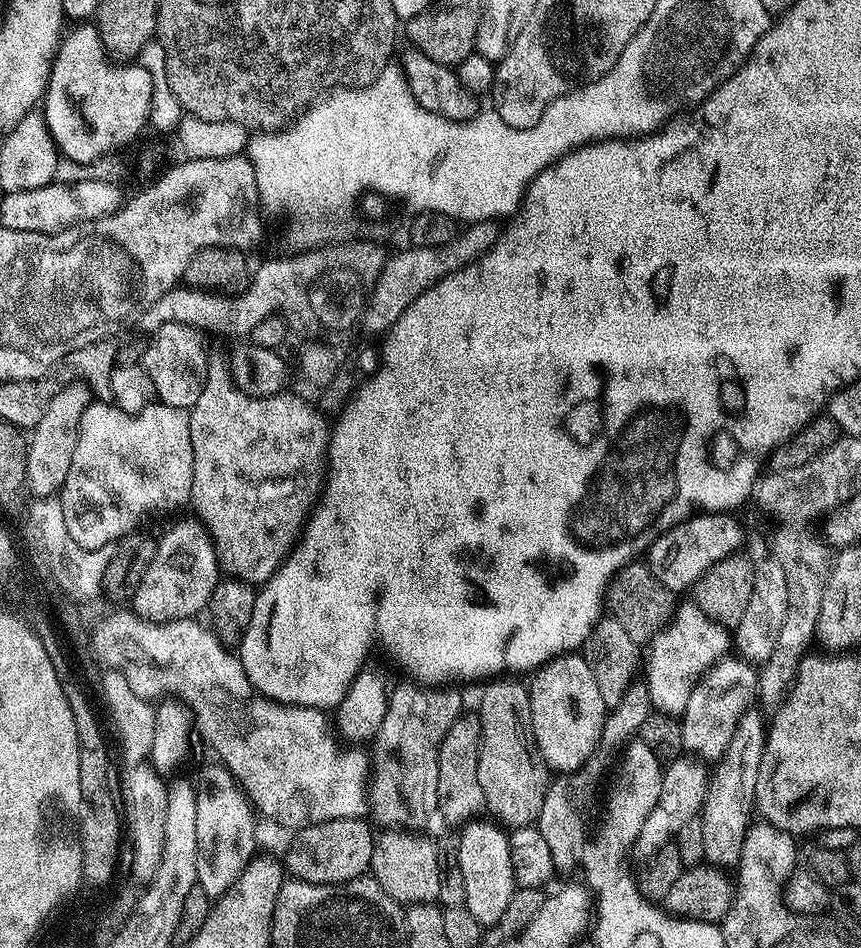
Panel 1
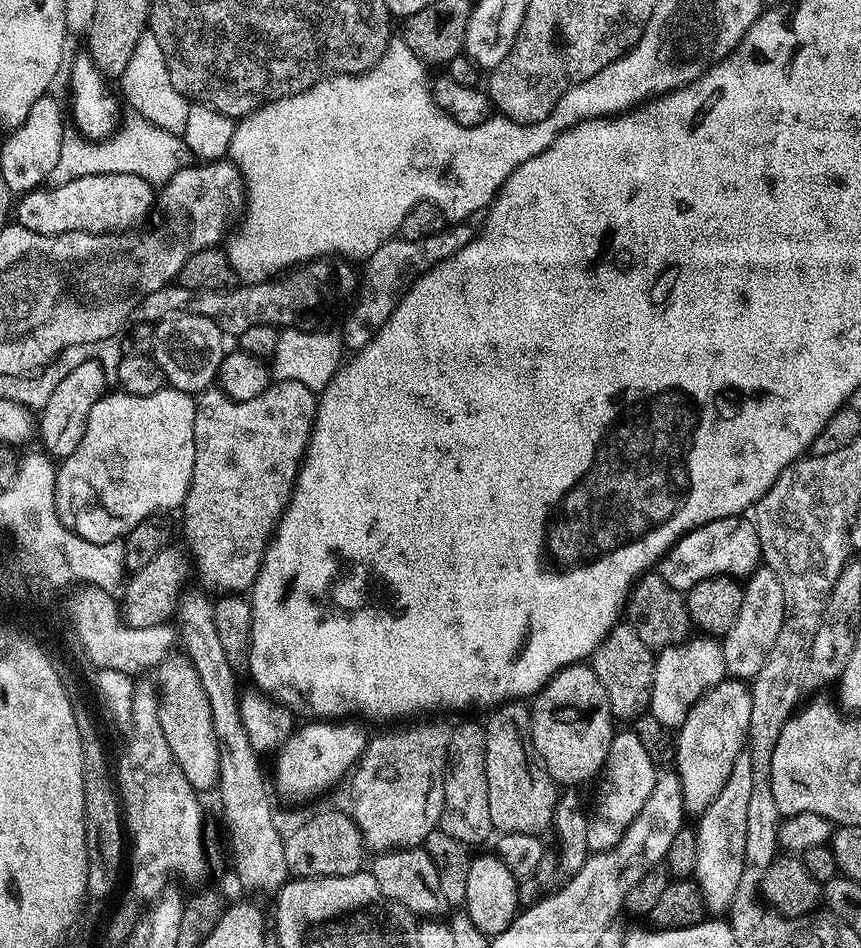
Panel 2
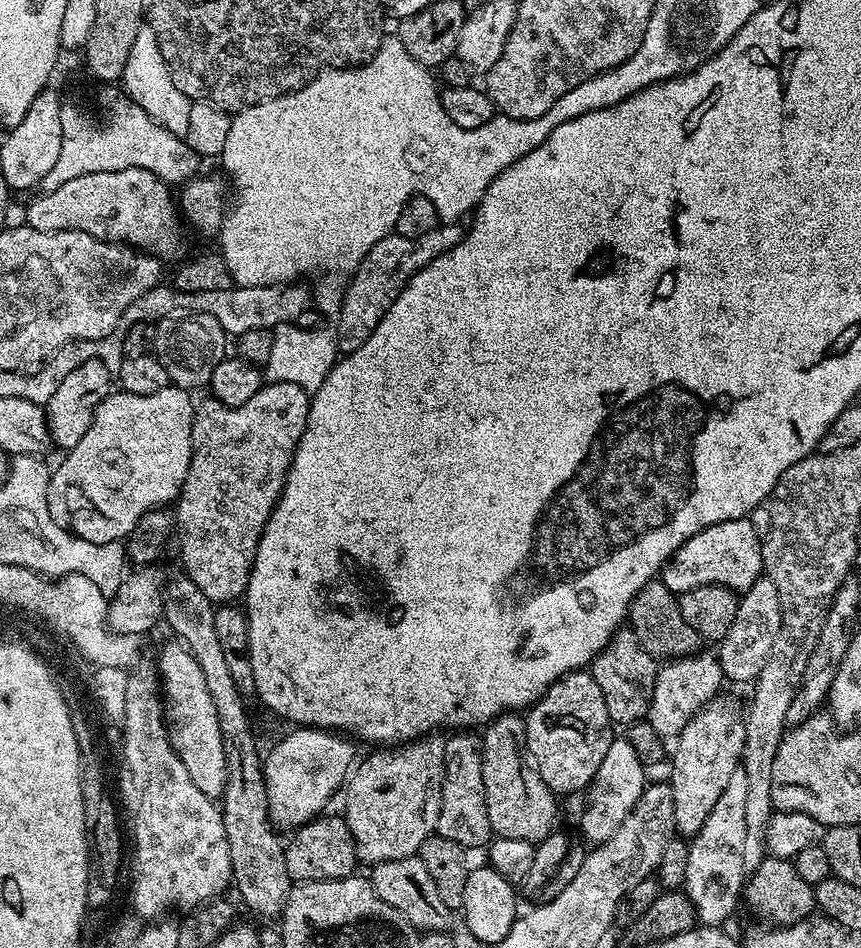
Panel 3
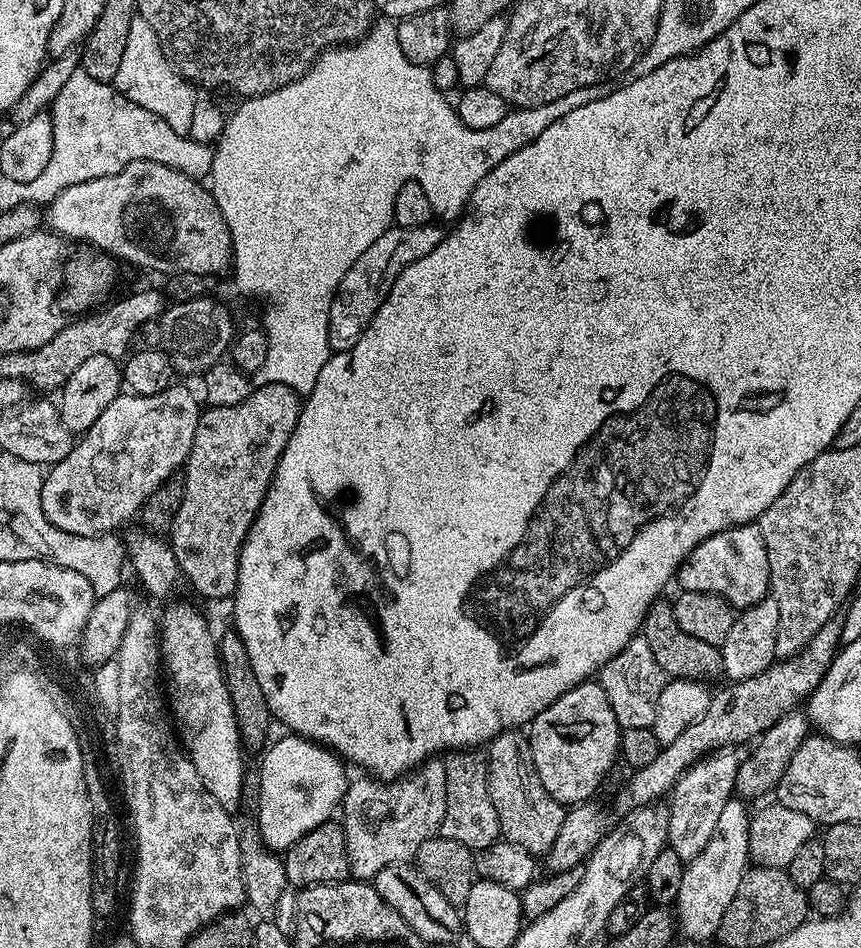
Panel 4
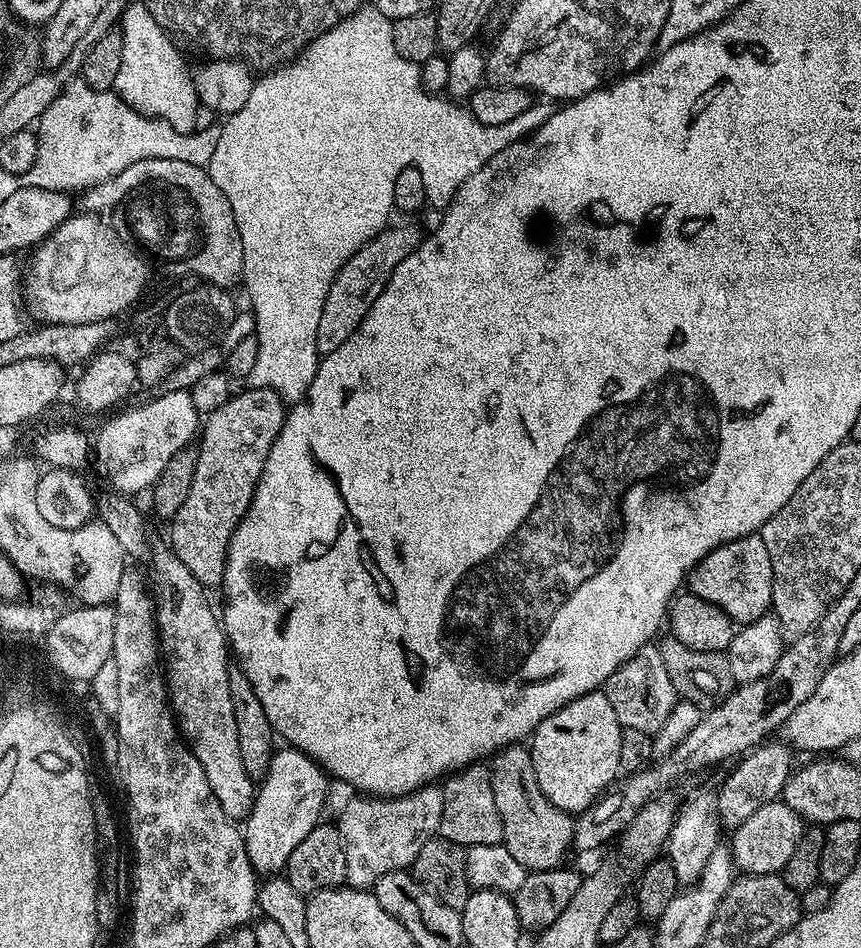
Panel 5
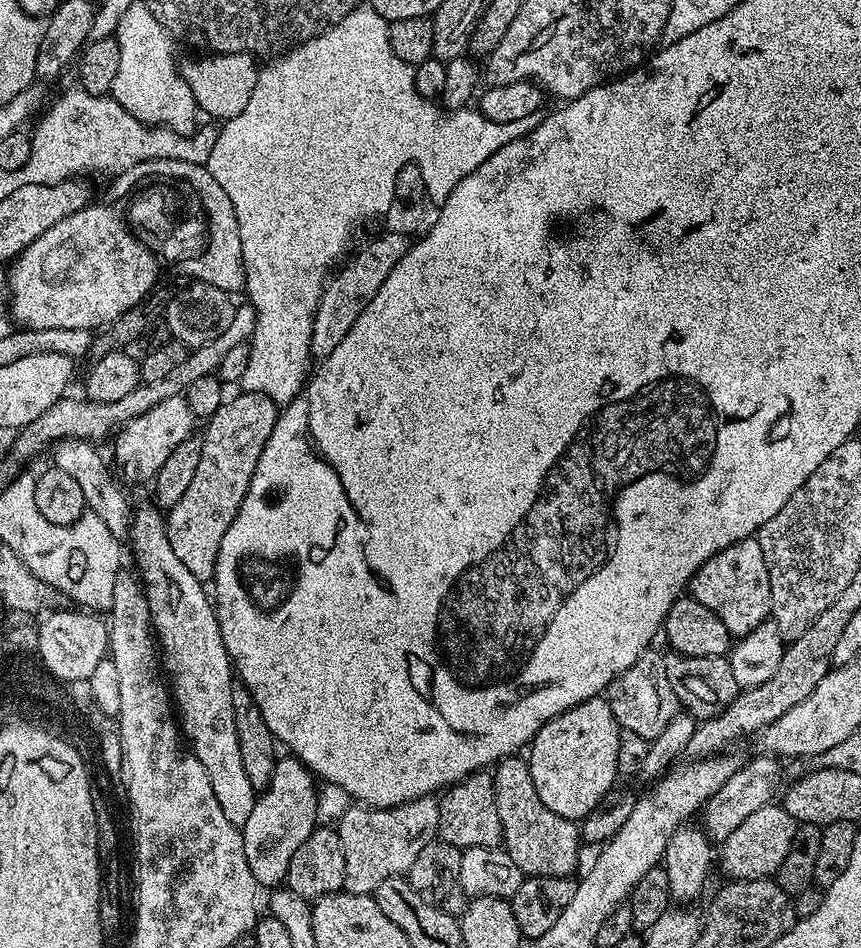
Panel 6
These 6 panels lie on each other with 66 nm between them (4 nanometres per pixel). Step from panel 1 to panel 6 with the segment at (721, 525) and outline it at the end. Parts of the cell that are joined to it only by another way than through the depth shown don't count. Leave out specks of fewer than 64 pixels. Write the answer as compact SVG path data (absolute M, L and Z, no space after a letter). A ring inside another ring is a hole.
M755 538L734 542L734 546L726 546L714 558L702 562L686 588L706 610L714 610L726 622L726 630L730 630L733 638L750 634L750 630L772 615L770 574L766 570L766 558L762 558L762 546Z

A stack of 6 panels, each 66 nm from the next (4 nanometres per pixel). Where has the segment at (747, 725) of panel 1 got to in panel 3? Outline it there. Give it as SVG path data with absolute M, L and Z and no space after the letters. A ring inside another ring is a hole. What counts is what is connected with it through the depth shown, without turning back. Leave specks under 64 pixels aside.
M738 770L731 776L726 790L722 790L718 802L714 802L714 810L710 810L710 818L702 824L702 830L691 837L688 845L689 862L686 864L686 874L682 890L690 898L699 923L704 926L720 926L723 920L732 916L736 907L741 907L742 893L746 883L746 774Z

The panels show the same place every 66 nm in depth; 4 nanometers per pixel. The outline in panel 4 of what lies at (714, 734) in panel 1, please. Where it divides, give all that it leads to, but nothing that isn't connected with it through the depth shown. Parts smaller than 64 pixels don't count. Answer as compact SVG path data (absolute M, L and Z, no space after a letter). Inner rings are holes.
M735 747L715 749L703 756L680 775L672 788L668 805L667 847L678 854L683 862L693 860L710 842L714 825L722 814L722 806L733 799L736 792L736 779L740 769L741 753Z

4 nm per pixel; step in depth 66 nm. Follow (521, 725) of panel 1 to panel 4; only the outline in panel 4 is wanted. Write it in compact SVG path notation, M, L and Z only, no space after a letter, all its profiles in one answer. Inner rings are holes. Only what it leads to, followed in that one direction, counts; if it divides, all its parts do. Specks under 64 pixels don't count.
M509 730L498 734L487 745L486 759L490 798L494 802L494 810L498 810L501 837L509 844L520 846L532 856L543 857L544 853L550 850L550 846L554 846L554 838L558 838L558 830L564 821L566 808L550 795L546 786L542 786L542 778L538 778L538 770L534 770L534 754L530 750L527 735L520 730Z

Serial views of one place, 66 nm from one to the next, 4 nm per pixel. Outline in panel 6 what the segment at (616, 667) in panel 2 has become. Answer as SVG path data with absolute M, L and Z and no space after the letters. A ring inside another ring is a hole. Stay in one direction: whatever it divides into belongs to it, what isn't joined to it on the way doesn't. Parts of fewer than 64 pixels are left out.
M649 650L643 652L622 674L611 680L606 689L606 699L610 710L614 710L614 718L621 728L634 730L634 734L642 734L642 738L652 741L670 726L670 722L681 711L678 698L670 687L670 678L666 678L665 653Z

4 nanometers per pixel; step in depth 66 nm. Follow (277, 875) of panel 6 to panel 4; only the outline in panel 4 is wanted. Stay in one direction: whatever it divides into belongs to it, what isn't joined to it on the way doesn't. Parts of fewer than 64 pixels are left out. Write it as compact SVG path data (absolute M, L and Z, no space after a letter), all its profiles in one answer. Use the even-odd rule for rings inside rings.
M295 734L284 736L263 751L258 776L256 829L263 843L275 852L287 851L298 838L327 823L348 785L345 763L335 752Z

